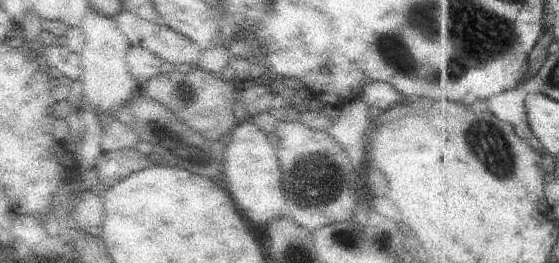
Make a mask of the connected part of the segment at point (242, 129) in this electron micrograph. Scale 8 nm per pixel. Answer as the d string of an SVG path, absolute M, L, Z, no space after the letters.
M242 117L220 158L224 164L223 183L237 206L241 206L241 210L247 214L251 224L268 226L285 213L284 174L278 150L270 144L268 135L252 118Z

